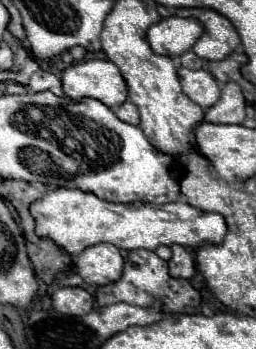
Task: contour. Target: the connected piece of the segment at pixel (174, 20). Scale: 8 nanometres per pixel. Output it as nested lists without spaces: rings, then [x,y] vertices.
[[[166,17],[148,29],[148,43],[156,53],[178,55],[188,51],[204,33],[204,25],[194,17]]]

